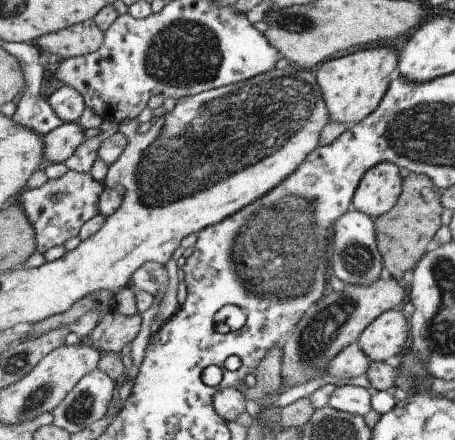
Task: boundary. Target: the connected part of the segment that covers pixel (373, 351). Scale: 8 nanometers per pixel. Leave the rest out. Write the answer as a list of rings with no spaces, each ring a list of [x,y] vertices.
[[[402,310],[385,311],[375,319],[360,335],[358,342],[364,353],[376,362],[396,361],[406,347],[408,335],[408,319]]]

